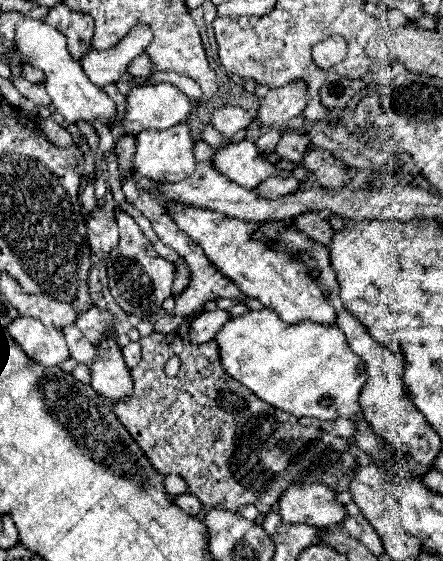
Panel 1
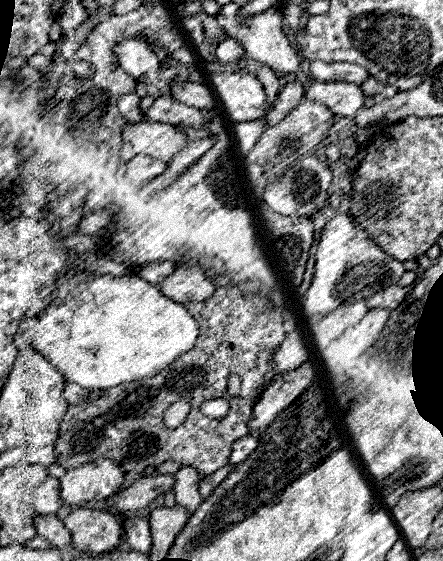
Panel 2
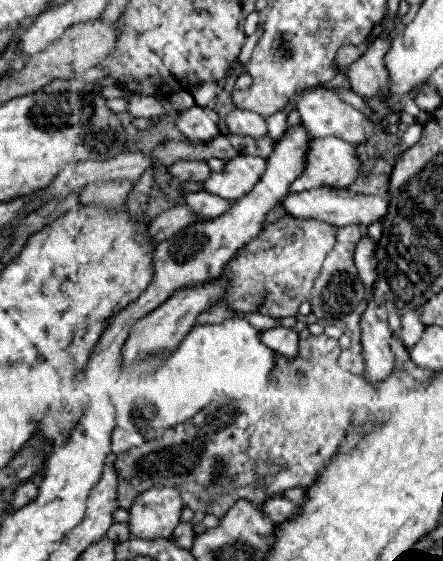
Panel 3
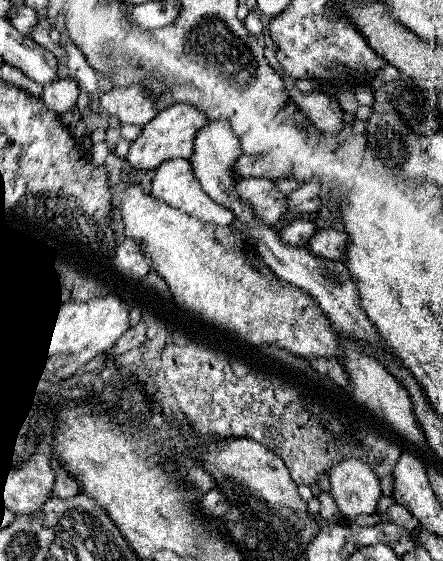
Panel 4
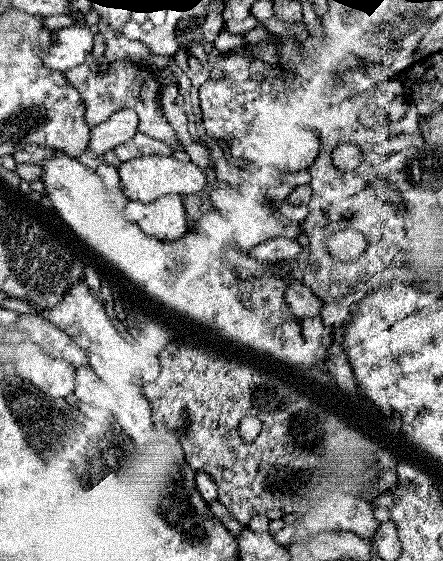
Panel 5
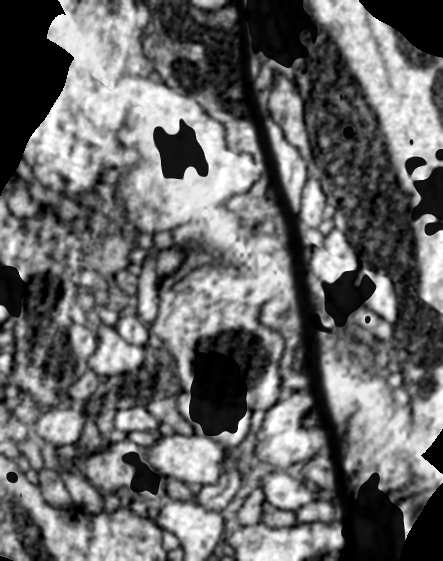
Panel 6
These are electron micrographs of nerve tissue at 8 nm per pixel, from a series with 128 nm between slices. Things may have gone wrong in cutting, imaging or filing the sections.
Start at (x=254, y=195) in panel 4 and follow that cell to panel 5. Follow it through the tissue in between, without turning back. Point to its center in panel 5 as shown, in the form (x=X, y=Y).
(x=256, y=221)

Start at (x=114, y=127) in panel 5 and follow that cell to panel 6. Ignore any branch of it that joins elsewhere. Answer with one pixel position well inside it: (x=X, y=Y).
(x=197, y=528)

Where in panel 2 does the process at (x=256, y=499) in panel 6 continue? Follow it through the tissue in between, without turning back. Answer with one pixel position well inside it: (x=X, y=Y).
(x=292, y=94)

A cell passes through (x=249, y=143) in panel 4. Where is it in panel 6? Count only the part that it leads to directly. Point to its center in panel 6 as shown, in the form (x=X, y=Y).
(x=139, y=418)

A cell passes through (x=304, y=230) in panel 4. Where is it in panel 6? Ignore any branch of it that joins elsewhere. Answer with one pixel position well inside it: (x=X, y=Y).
(x=132, y=330)

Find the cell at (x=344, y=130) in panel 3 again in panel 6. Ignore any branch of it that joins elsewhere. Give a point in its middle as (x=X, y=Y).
(x=195, y=459)

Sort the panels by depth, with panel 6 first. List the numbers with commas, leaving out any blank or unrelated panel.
6, 2, 5, 1, 3, 4

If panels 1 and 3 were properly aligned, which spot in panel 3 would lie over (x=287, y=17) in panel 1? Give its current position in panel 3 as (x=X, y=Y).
(x=171, y=27)

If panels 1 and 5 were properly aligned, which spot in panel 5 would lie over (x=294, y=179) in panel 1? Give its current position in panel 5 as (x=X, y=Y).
(x=282, y=245)

